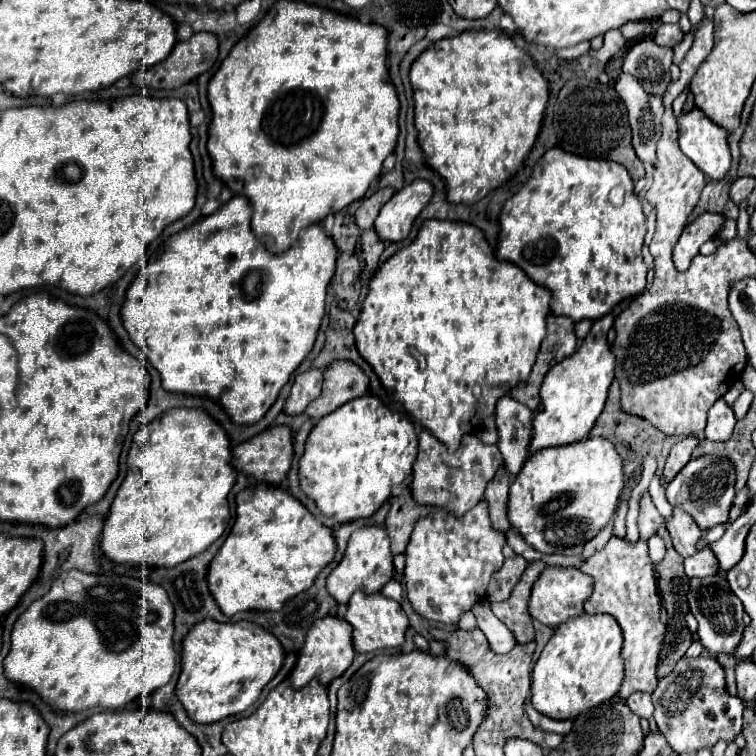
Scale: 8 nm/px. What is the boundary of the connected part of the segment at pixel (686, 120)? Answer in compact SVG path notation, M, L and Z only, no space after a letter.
M694 107L688 113L682 113L678 117L678 127L680 127L680 149L682 153L692 159L692 163L708 177L708 179L722 179L726 171L730 169L730 151L728 151L728 131L716 125L712 119L708 119L698 107Z

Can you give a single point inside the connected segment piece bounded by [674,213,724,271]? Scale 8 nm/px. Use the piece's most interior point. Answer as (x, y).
(706, 226)

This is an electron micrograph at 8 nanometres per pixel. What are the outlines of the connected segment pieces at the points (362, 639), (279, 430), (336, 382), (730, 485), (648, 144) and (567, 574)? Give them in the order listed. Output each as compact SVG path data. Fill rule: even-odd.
M356 591L348 601L348 611L346 611L344 619L354 629L352 645L354 645L356 653L370 653L370 651L378 651L378 649L400 647L404 643L404 633L408 629L408 617L402 611L400 603L384 597L382 593L368 595L368 593Z
M278 425L234 445L232 467L268 485L278 485L290 471L292 453L292 431L286 425Z
M334 361L324 371L322 395L306 407L306 415L312 419L322 419L350 399L368 393L368 377L362 369L350 361Z
M704 455L704 457L698 457L698 459L690 459L686 463L686 467L674 477L674 481L668 483L666 499L670 499L672 505L682 505L692 515L696 525L706 531L706 529L710 529L714 525L728 523L728 519L730 519L728 513L730 513L730 507L732 507L732 501L734 501L734 483L736 483L736 469L734 469L730 459L714 457L714 455Z
M628 73L618 75L616 91L628 109L634 151L642 163L652 165L660 137L660 117L664 113L662 97L652 97L652 93L648 93L640 81Z
M546 567L532 585L532 595L528 599L528 613L532 619L548 627L558 627L570 617L584 613L584 601L592 595L592 577L576 567Z

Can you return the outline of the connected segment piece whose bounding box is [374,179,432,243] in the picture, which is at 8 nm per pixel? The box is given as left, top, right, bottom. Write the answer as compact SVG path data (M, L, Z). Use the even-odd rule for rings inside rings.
M412 181L402 187L394 197L382 207L374 229L382 241L402 241L408 237L414 219L426 207L432 197L432 185L428 181Z

